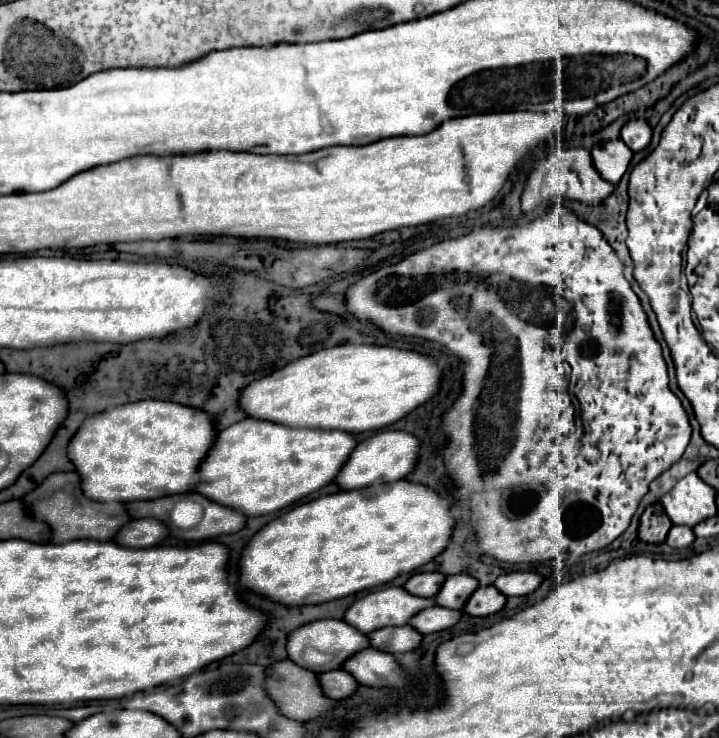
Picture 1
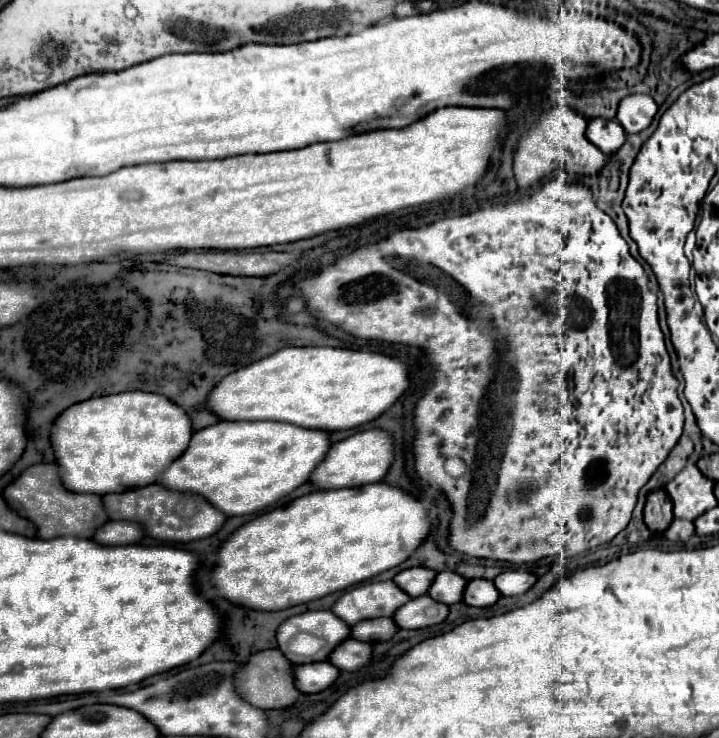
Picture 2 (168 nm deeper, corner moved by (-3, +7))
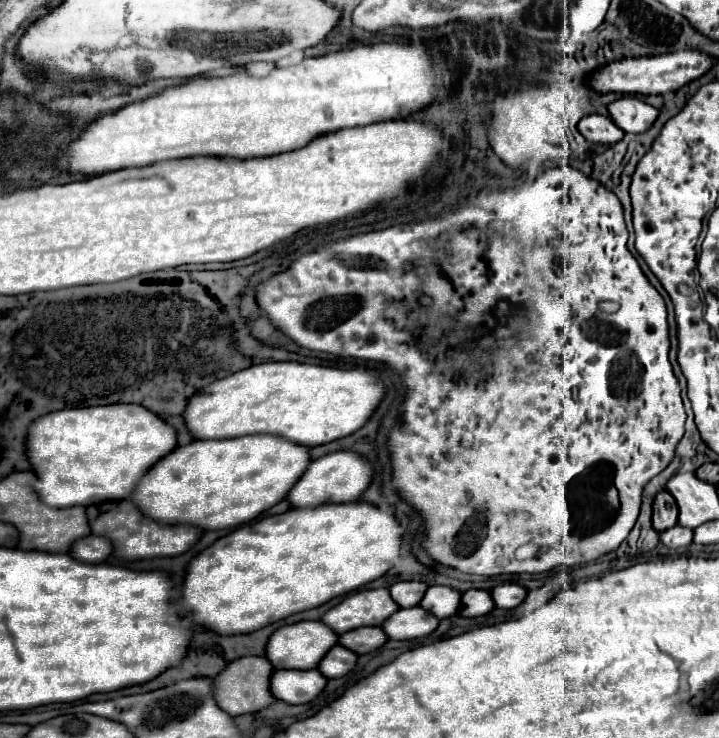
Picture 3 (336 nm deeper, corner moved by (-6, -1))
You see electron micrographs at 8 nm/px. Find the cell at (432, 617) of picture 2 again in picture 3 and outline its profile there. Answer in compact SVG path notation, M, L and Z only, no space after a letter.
M410 607L410 609L400 609L386 623L382 623L382 631L386 631L388 639L396 641L406 641L406 639L416 639L416 637L426 637L438 627L438 619L424 611L422 607Z

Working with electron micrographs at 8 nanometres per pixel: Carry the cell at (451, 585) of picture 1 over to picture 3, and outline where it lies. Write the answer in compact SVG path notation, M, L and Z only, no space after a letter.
M434 585L434 587L428 587L420 607L430 611L438 619L446 619L446 617L452 617L458 611L458 603L460 603L458 591L454 591L450 587Z

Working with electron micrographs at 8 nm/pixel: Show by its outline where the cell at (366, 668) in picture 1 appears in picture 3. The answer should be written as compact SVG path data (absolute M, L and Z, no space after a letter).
M334 645L324 659L318 665L318 671L326 677L326 679L336 679L336 677L344 677L346 673L350 673L356 665L356 655L352 651L348 651L346 647Z

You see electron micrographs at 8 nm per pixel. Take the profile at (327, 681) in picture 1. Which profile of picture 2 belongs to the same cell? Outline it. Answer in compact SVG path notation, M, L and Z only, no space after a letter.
M329 661L295 665L293 673L295 673L297 689L305 691L305 693L319 693L319 691L331 687L339 677L339 669L335 665L331 665Z

